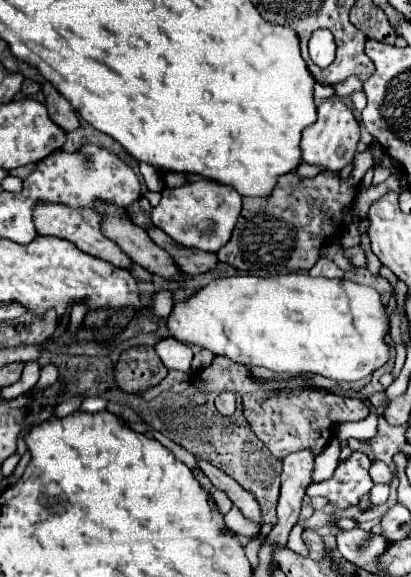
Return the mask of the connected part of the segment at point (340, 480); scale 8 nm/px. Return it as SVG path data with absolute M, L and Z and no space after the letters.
M355 451L349 461L337 465L335 475L329 481L311 483L307 487L307 495L323 495L337 507L357 505L359 497L363 497L373 487L373 481L369 477L369 465L369 457Z

